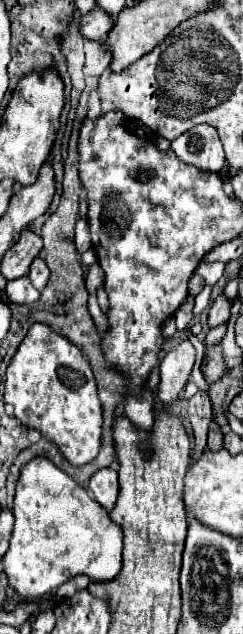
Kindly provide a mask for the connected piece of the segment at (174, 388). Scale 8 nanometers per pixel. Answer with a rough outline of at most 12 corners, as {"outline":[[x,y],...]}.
{"outline":[[186,339],[160,364],[158,400],[174,404],[196,362]]}

